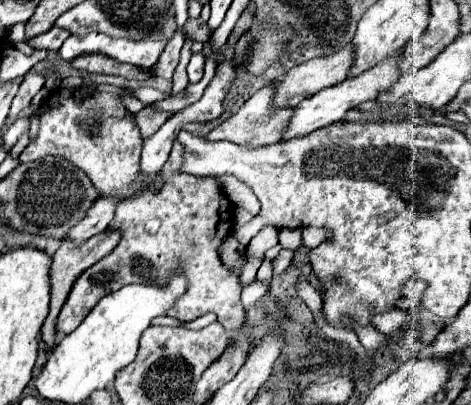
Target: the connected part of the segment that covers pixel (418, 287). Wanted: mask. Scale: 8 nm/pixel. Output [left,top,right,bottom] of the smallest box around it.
[404,282,428,304]

